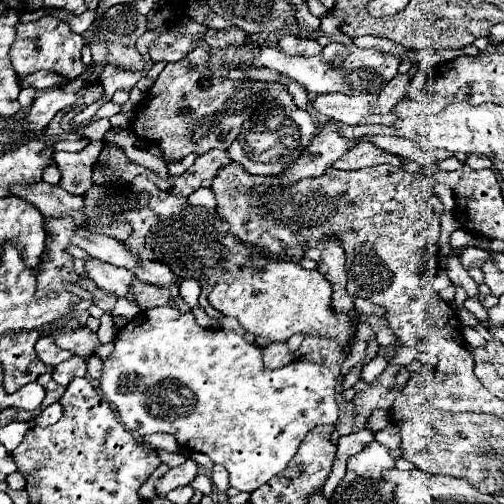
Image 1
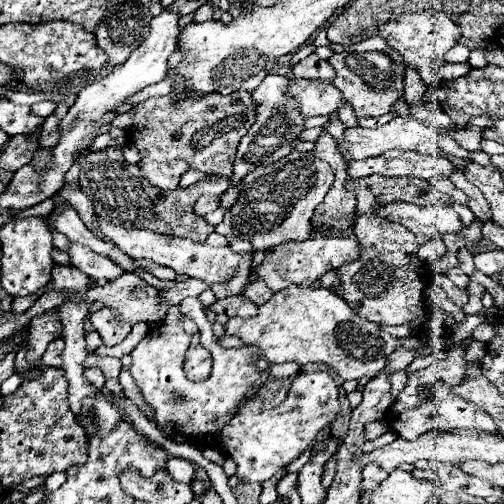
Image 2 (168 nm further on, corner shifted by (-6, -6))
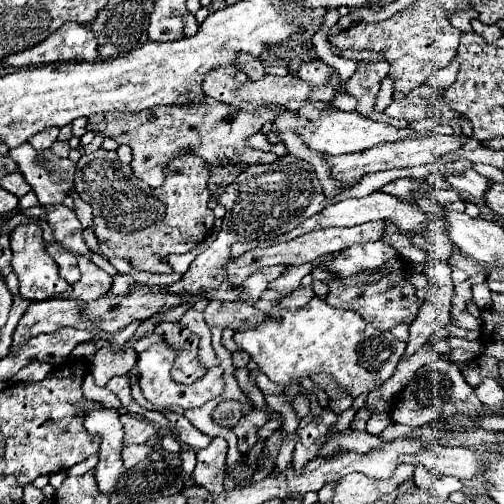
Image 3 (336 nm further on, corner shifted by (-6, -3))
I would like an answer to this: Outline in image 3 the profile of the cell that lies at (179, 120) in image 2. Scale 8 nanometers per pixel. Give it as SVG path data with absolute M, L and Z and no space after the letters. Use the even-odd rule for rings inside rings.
M208 99L202 105L192 107L156 107L144 109L138 113L104 113L90 117L86 129L92 133L102 133L104 137L114 139L120 145L128 145L132 149L132 173L142 179L150 187L160 187L164 183L166 165L180 157L184 149L190 149L192 155L202 157L206 163L216 165L220 161L236 163L254 163L254 161L274 161L270 153L262 153L258 149L246 147L246 139L262 129L264 123L272 123L276 113L272 109L264 109L258 113L242 111L232 105L226 105L216 99Z

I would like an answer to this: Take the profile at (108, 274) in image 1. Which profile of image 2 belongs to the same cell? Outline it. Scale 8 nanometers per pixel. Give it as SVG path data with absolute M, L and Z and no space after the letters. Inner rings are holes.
M72 244L68 250L74 266L78 270L82 270L86 276L90 276L92 280L98 278L106 278L106 280L116 280L116 276L122 276L124 270L120 270L112 260L92 252L88 246L80 246L80 244Z

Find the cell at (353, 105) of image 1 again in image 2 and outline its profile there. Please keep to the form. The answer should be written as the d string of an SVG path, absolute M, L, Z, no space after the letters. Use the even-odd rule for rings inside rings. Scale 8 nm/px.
M294 80L288 94L296 100L304 118L320 114L332 116L344 106L340 92L336 92L332 84L324 84L320 80Z

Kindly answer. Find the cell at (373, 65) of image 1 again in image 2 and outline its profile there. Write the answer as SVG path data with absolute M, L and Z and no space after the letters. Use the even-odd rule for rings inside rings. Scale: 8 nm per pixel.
M340 52L328 58L336 76L328 82L340 90L344 102L352 104L356 118L374 118L390 112L390 106L404 92L404 78L394 72L392 60L382 52Z

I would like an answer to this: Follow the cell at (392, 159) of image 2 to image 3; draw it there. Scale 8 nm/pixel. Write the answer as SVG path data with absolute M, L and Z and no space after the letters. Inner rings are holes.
M468 169L468 171L460 173L460 175L450 175L450 185L456 191L466 191L476 201L484 201L484 193L488 191L490 181L484 175L476 173L474 169Z

